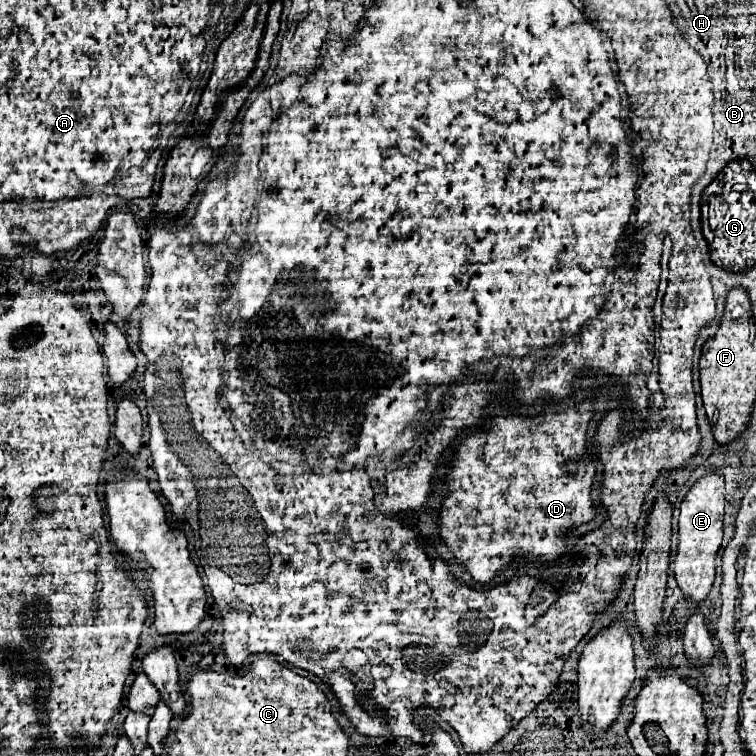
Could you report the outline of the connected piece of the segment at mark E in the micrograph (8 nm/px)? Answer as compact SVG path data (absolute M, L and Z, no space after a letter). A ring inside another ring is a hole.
M708 474L698 480L686 494L680 508L678 522L678 556L674 560L674 574L682 594L692 602L704 602L714 584L714 560L722 542L724 518L724 482L720 474Z

